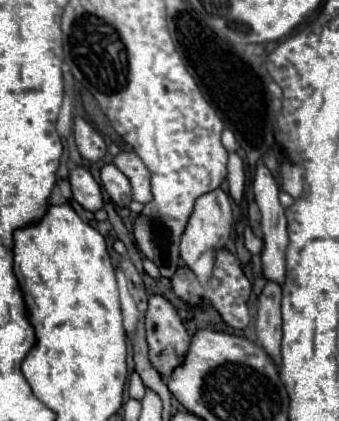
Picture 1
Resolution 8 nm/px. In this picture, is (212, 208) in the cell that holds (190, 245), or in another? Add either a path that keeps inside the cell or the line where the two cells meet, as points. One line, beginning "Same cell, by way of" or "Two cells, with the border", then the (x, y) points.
Same cell, by way of (194, 219)

